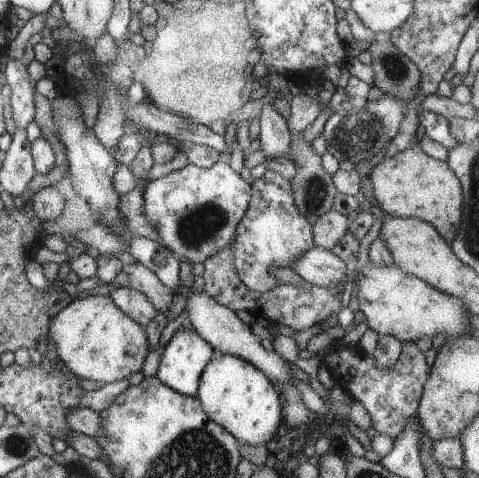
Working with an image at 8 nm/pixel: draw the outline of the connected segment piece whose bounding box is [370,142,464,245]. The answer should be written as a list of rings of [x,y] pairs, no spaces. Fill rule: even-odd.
[[[420,143],[398,152],[394,156],[382,159],[370,175],[370,182],[373,185],[374,198],[376,198],[376,207],[378,212],[383,215],[394,216],[398,218],[416,218],[428,222],[436,228],[436,231],[442,236],[442,239],[450,245],[450,242],[456,238],[458,228],[462,219],[463,192],[461,183],[450,170],[446,162],[431,158],[422,148]]]

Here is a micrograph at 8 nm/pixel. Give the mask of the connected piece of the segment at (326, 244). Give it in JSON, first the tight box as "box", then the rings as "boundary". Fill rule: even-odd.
{"box":[313,210,350,251],"boundary":[[[330,210],[322,214],[313,225],[313,245],[332,251],[332,248],[346,236],[350,226],[350,220],[340,212]]]}

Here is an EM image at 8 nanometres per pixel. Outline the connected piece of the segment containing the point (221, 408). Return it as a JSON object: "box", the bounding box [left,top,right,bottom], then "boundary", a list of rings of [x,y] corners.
{"box":[197,351,282,445],"boundary":[[[216,351],[200,376],[197,401],[210,420],[244,445],[266,445],[282,424],[282,402],[274,384],[245,359]]]}

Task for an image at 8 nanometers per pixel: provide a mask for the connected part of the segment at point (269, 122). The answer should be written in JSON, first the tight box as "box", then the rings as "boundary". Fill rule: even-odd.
{"box":[259,103,292,160],"boundary":[[[272,103],[264,105],[259,117],[260,147],[266,160],[290,155],[292,135],[287,120],[275,110]]]}

